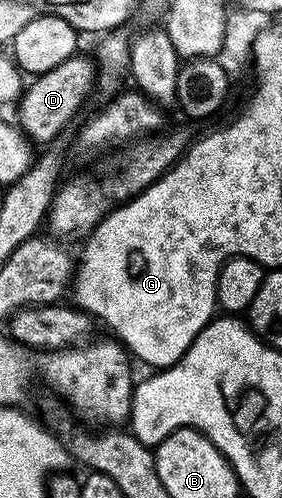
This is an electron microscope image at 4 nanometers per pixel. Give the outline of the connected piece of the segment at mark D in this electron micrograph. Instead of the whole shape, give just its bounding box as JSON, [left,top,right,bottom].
[18,54,98,145]

